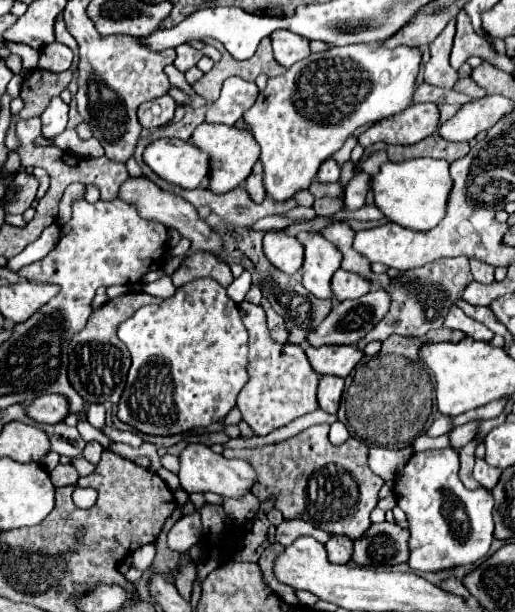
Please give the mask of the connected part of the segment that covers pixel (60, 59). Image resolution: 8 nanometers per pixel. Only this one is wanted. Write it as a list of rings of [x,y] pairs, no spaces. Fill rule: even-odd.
[[[54,41],[54,43],[46,45],[46,47],[42,47],[38,69],[48,69],[48,71],[54,71],[54,73],[66,71],[72,65],[72,57],[74,55],[66,45]]]

